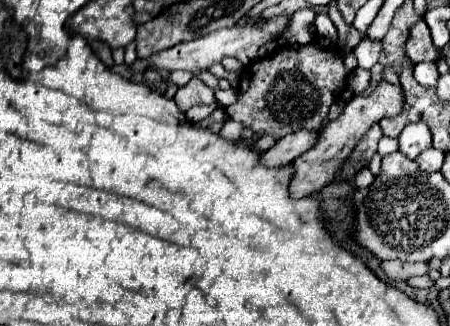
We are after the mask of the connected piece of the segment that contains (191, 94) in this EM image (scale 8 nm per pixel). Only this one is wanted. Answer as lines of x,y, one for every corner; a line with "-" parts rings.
193,78
189,84
181,86
175,94
175,104
179,106
181,112
187,112
193,106
201,106
201,104
215,104
217,98
213,94
213,90
209,86
205,86
199,78

